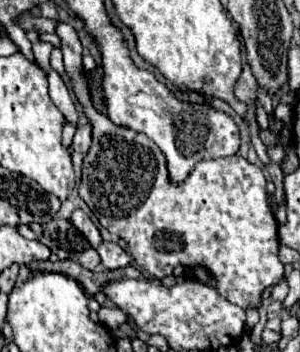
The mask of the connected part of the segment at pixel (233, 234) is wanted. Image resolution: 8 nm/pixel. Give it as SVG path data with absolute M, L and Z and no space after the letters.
M57 21L55 33L61 39L61 51L65 61L65 71L71 77L73 91L79 103L85 107L85 113L93 125L93 145L83 159L83 179L79 183L79 195L89 205L97 221L113 235L119 235L127 241L131 257L143 267L149 275L165 279L173 273L177 265L183 267L203 267L217 281L217 293L243 309L261 307L263 291L277 285L283 279L283 263L277 257L279 237L277 221L269 209L265 175L263 171L243 159L241 155L205 159L195 165L183 183L173 183L167 171L167 159L161 149L147 139L143 133L133 133L127 127L113 125L105 115L97 113L91 105L87 79L81 65L81 43L75 29L69 23Z

